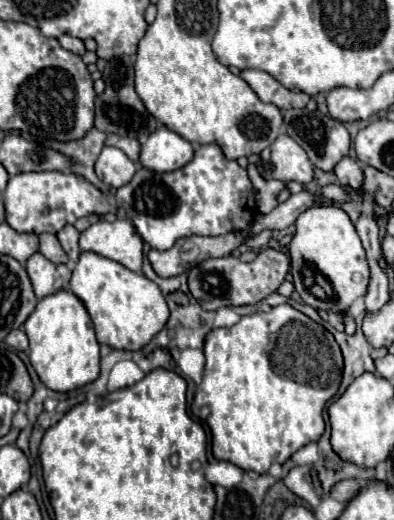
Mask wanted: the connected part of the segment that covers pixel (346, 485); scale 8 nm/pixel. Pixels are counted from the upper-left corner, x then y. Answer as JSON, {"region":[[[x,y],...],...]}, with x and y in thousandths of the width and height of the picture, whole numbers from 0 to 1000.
{"region":[[[873,921],[863,929],[853,929],[838,944],[838,952],[868,967],[883,967],[893,963],[893,956],[904,956],[904,948],[914,948],[919,940],[919,929],[904,925],[904,921]]]}

